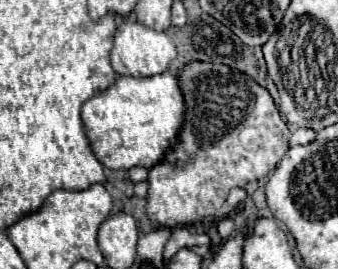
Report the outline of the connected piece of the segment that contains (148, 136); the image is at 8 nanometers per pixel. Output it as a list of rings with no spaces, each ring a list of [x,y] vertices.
[[[161,73],[143,79],[117,77],[111,87],[85,101],[81,121],[93,155],[105,163],[105,167],[151,167],[163,159],[183,125],[183,95],[177,75]]]

